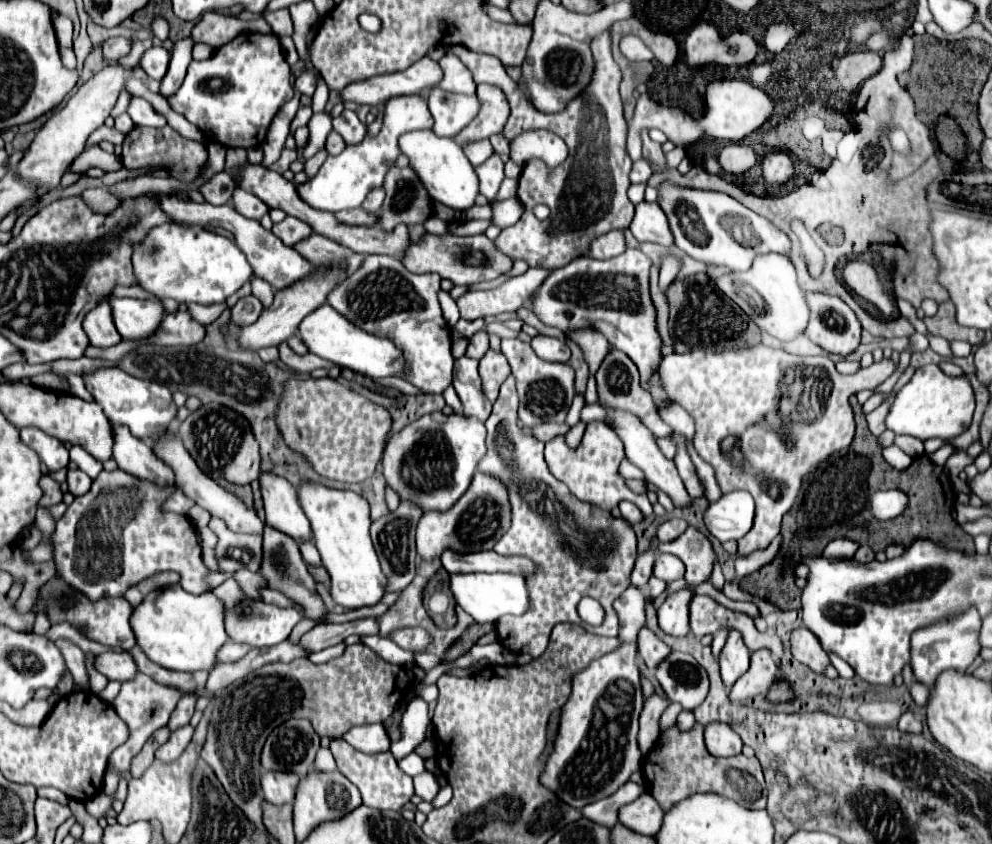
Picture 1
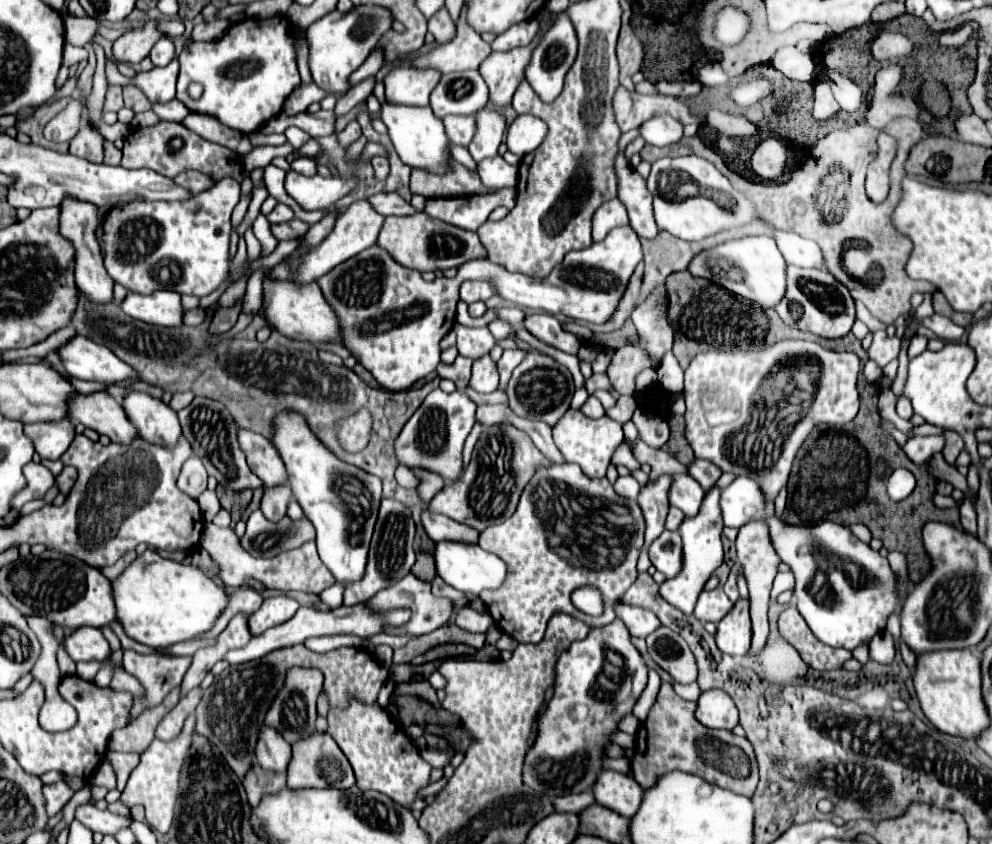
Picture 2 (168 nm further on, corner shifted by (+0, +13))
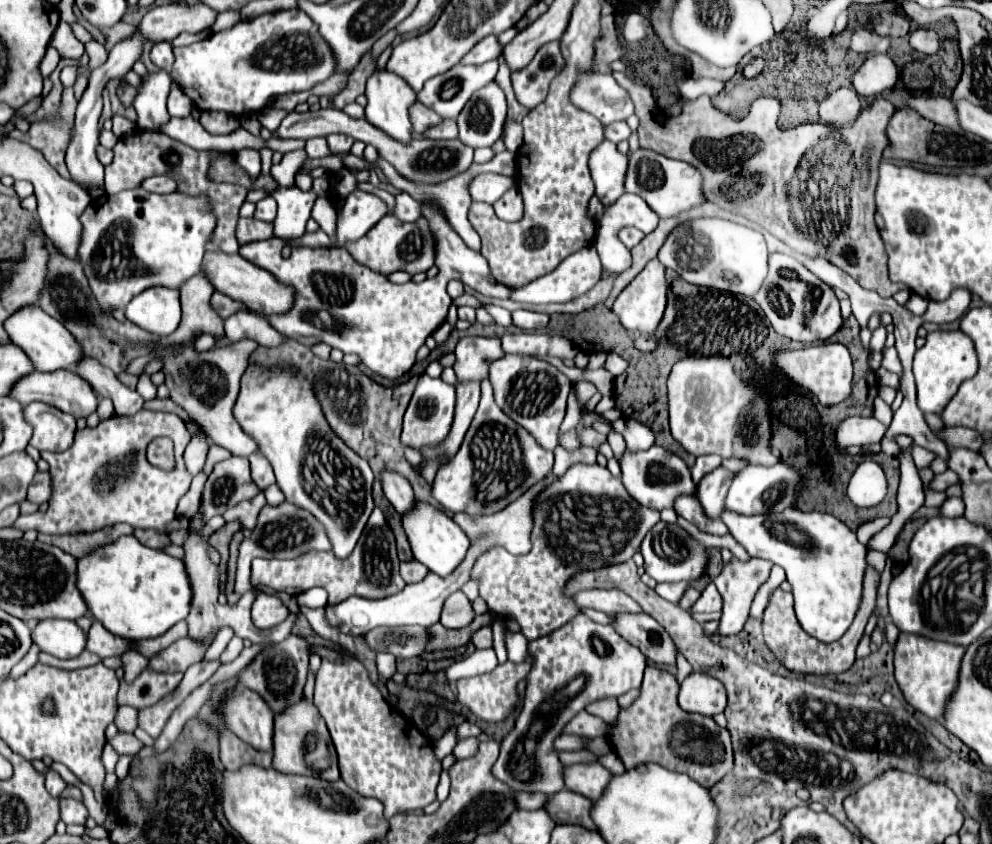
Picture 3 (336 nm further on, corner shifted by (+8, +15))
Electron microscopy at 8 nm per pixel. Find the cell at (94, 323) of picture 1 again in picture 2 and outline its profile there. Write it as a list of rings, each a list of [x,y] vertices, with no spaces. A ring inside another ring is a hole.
[[[65,198],[61,204],[59,230],[65,238],[73,242],[75,248],[75,282],[77,288],[85,294],[91,304],[111,304],[113,302],[113,278],[107,274],[101,258],[101,248],[95,240],[97,228],[97,208],[89,202],[77,202],[73,198]]]

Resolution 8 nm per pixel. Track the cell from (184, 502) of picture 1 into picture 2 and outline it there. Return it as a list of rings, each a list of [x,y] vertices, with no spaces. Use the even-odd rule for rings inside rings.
[[[191,456],[183,464],[177,486],[179,486],[179,490],[183,490],[191,498],[199,498],[205,492],[205,488],[207,488],[207,472],[205,472],[205,466],[201,464],[201,460],[197,456]]]

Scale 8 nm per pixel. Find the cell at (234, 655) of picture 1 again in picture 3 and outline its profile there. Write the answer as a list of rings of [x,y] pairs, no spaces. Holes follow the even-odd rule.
[[[93,622],[87,632],[87,650],[97,654],[99,658],[107,656],[121,656],[129,648],[129,640],[117,638],[111,632],[107,632],[99,622]]]

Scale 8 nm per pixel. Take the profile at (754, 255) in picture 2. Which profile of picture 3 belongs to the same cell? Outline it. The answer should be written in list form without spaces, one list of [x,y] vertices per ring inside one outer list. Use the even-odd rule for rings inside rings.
[[[697,218],[671,230],[657,258],[689,284],[723,288],[723,282],[729,280],[737,294],[753,296],[767,276],[767,256],[769,252],[759,232],[721,218]]]

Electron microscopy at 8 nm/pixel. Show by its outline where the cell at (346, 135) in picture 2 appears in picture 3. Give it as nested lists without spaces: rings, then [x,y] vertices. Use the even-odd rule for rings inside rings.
[[[331,134],[327,136],[327,142],[329,142],[329,148],[333,154],[339,154],[339,152],[349,152],[351,146],[353,146],[353,138],[347,138],[343,134]]]

